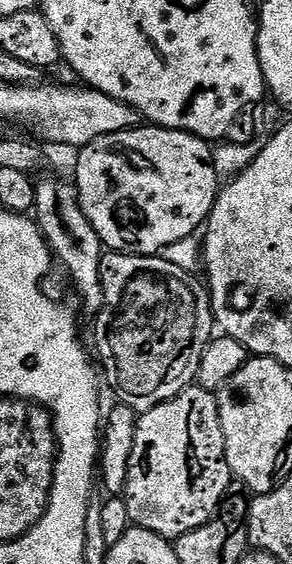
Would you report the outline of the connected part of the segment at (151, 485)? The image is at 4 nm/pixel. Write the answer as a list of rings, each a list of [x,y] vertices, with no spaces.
[[[198,387],[186,389],[184,393],[153,407],[136,420],[133,455],[129,455],[129,475],[125,490],[127,519],[132,526],[153,531],[158,537],[184,537],[215,516],[225,500],[223,492],[232,481],[233,474],[227,466],[225,435],[221,431],[219,403],[212,390]]]

